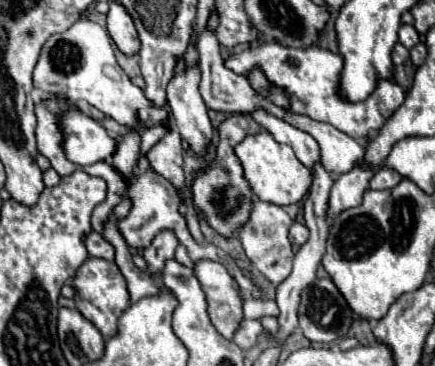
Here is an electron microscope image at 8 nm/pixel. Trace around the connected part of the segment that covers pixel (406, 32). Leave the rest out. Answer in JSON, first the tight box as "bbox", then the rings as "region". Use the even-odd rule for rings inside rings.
{"bbox":[399,25,419,49],"region":[[[401,25],[401,29],[399,29],[399,43],[405,45],[407,49],[411,49],[413,45],[417,45],[419,43],[417,29],[413,25]]]}

